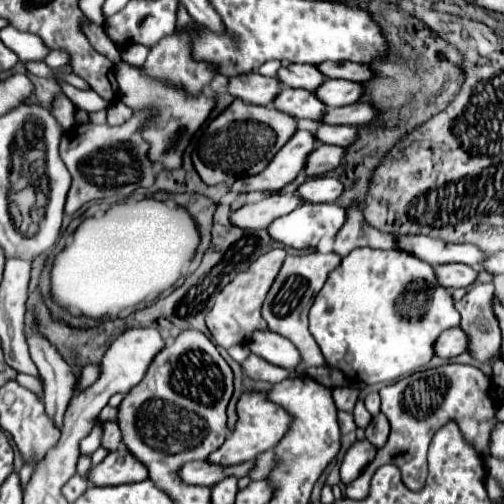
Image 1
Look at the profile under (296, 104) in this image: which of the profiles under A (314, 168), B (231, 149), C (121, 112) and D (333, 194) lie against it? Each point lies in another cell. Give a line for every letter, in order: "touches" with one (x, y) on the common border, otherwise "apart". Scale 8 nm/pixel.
A: apart
B: touches (285, 112)
C: apart
D: apart

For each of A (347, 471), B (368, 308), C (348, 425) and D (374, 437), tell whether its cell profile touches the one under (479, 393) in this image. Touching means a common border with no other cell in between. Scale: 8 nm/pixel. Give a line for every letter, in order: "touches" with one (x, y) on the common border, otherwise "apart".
A: touches (363, 469)
B: touches (402, 378)
C: apart
D: touches (389, 426)

